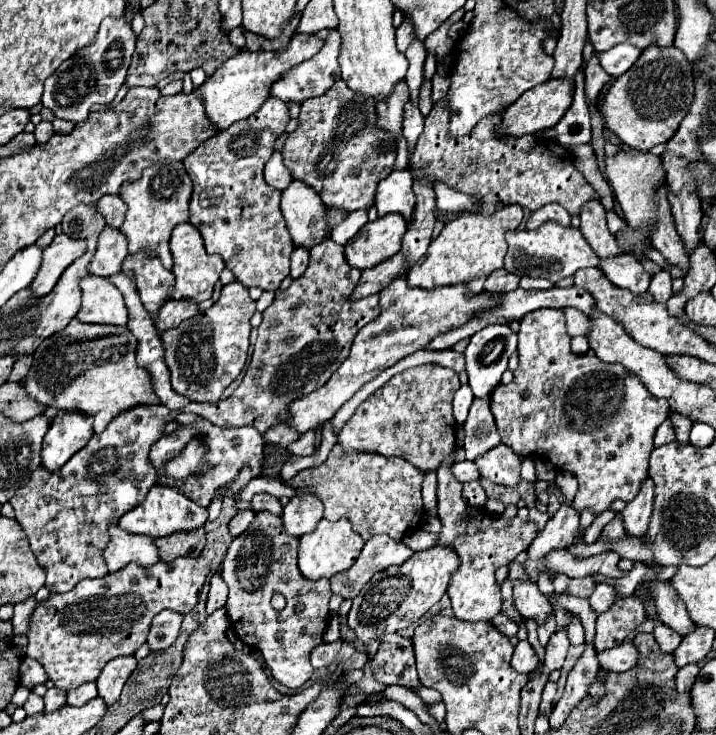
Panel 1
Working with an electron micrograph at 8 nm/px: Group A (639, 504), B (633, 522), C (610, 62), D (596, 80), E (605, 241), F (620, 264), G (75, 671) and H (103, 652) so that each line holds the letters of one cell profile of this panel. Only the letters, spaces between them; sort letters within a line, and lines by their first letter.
A B
C
D
E
F
G H

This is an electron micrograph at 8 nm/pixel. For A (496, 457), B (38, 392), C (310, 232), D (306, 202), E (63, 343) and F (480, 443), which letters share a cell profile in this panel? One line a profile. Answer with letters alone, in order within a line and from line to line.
A
B E
C D
F

